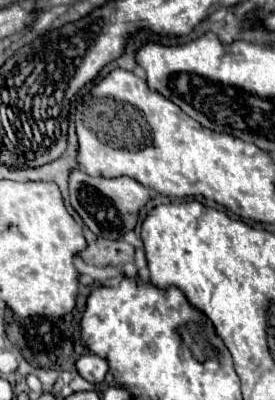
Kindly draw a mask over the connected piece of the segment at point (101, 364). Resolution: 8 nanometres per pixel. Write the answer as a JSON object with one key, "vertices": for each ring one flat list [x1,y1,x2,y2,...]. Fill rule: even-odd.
{"vertices":[[84,354,76,360,76,368,80,372,82,378,86,378,88,382,96,384,96,382,102,382,106,372,108,372,108,364,106,360,102,360,100,356,96,354]]}

